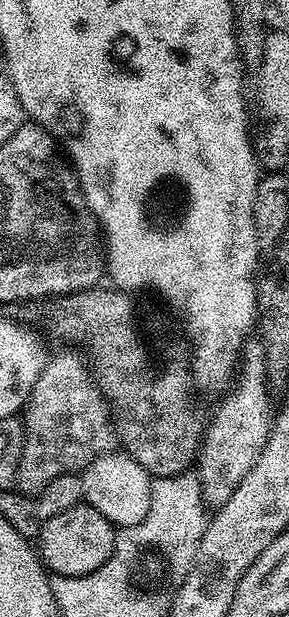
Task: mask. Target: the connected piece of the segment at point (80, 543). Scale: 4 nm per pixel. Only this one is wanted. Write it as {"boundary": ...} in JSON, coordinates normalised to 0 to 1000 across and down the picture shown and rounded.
{"boundary":[[[291,812],[225,825],[225,831],[197,831],[197,838],[170,838],[128,870],[128,891],[149,917],[180,934],[266,935],[363,916],[370,904],[398,898],[401,872],[405,861],[384,846]]]}

